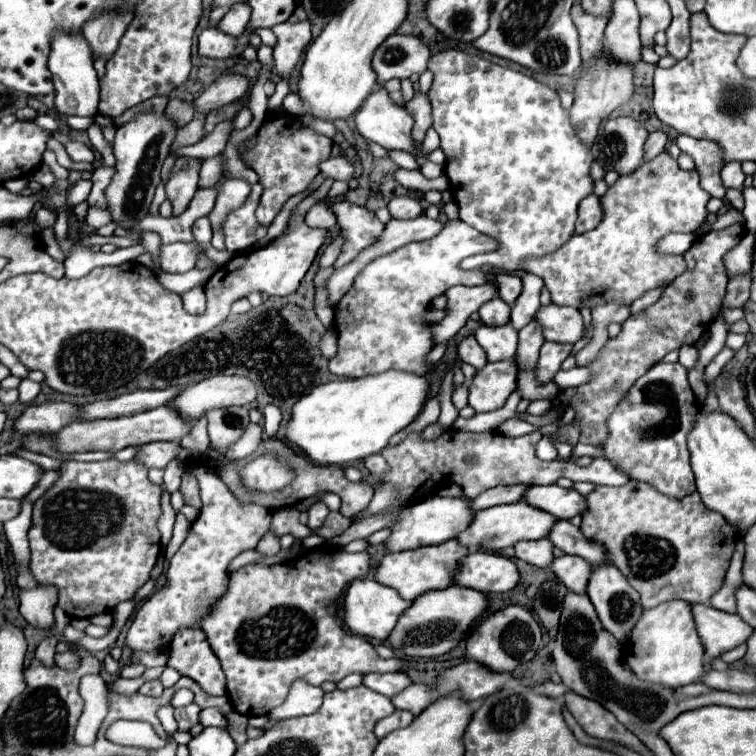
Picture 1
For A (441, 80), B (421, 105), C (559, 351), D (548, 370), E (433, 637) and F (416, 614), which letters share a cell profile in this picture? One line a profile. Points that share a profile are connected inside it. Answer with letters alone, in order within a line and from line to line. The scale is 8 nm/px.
A
B
C D
E F

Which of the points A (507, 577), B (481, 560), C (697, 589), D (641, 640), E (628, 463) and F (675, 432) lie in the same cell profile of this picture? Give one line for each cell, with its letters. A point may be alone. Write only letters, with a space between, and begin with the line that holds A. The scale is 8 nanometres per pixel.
A B
C
D
E F

